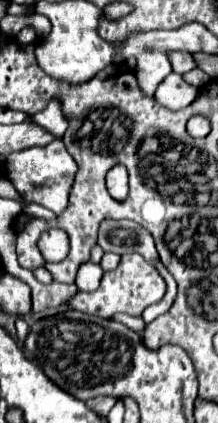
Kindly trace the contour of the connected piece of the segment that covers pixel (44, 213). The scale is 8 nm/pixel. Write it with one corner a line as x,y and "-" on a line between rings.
36,203
25,205
23,208
23,212
35,217
43,218
45,220
51,220
56,217
56,215
52,211

